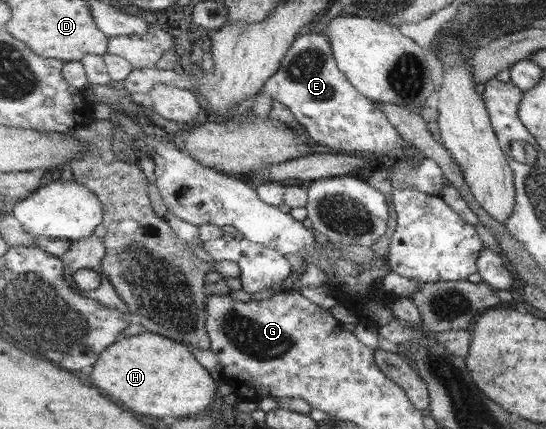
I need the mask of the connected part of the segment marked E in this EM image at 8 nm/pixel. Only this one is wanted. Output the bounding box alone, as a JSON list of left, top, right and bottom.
[262,33,407,159]

